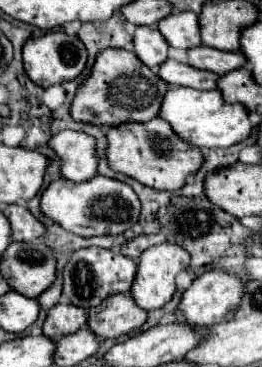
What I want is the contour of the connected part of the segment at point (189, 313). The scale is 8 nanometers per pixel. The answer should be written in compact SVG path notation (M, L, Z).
M213 269L199 275L197 279L193 279L193 285L183 293L179 319L197 327L211 327L211 323L223 323L223 319L231 319L231 315L235 315L235 307L239 307L239 295L243 295L245 285L245 279L225 269Z

